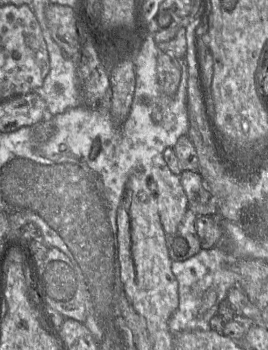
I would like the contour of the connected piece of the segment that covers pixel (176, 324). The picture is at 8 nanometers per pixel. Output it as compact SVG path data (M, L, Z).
M224 247L202 249L185 261L173 261L172 272L178 281L179 305L169 320L171 333L191 330L211 330L210 320L230 288L239 285L240 275L232 270L232 256Z

